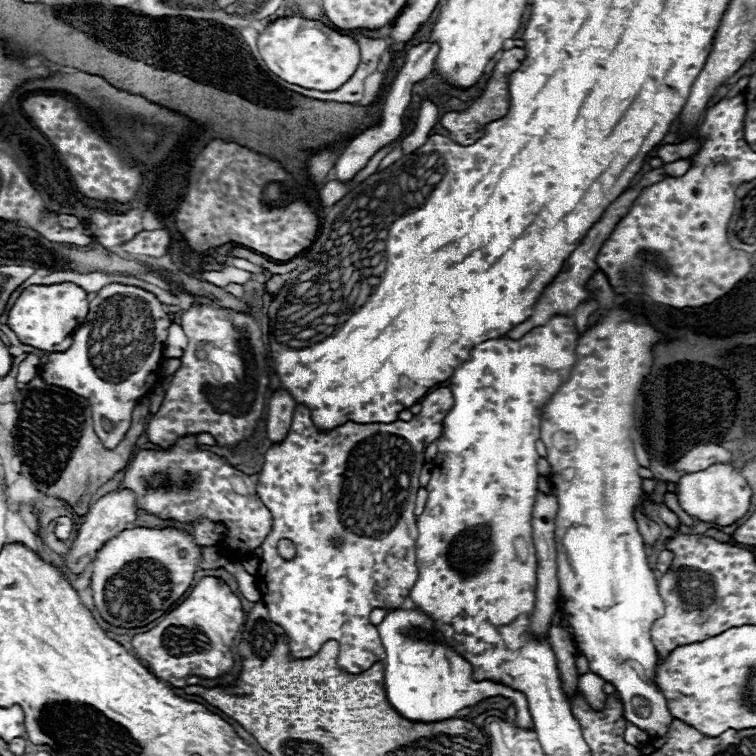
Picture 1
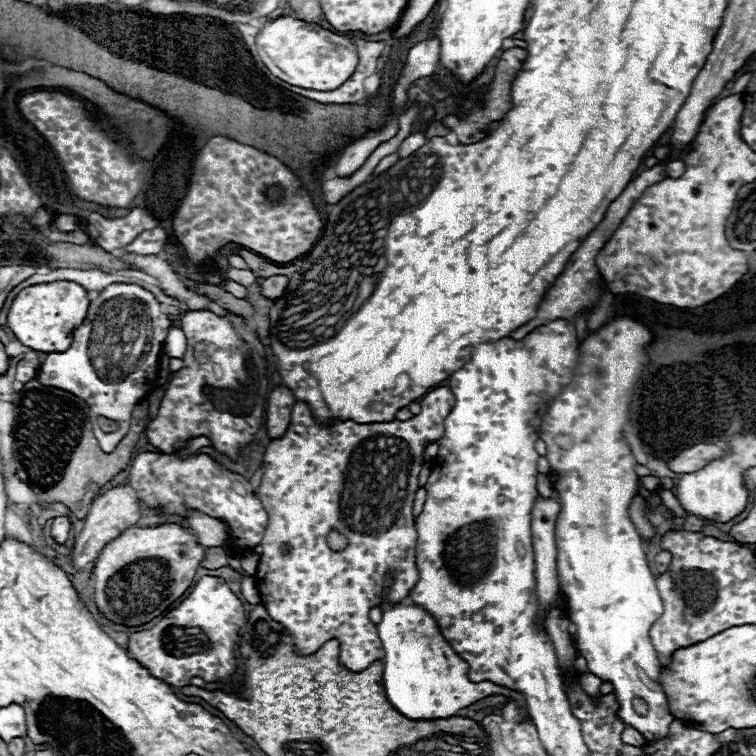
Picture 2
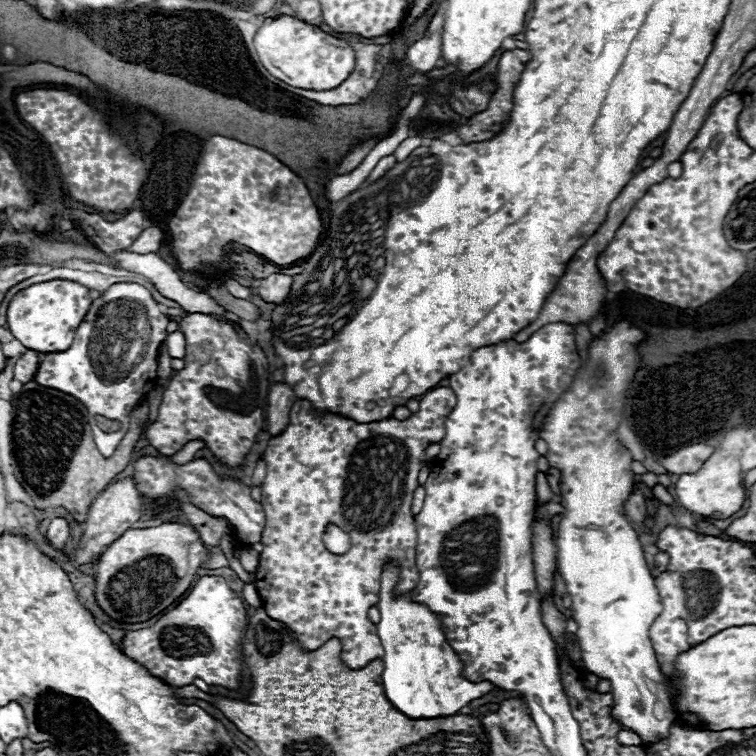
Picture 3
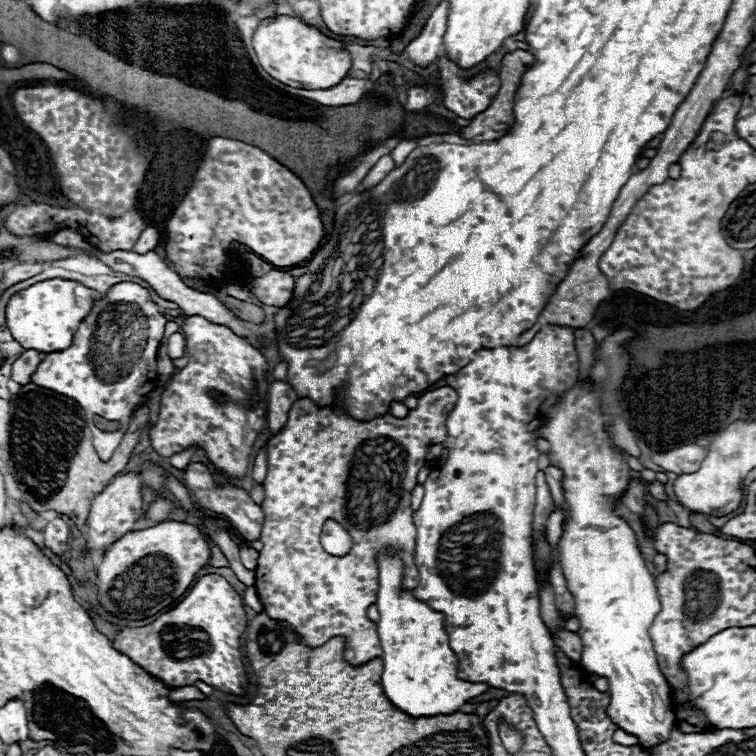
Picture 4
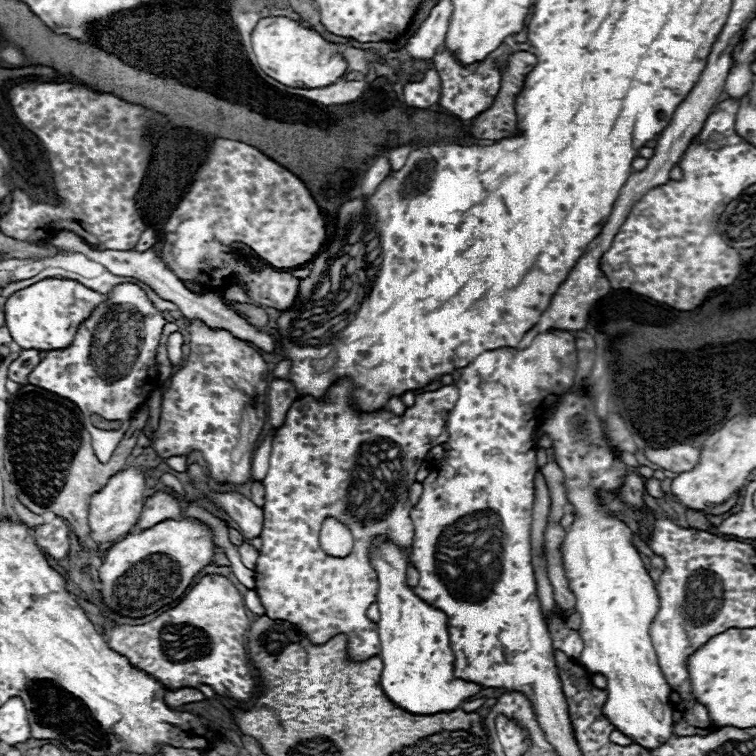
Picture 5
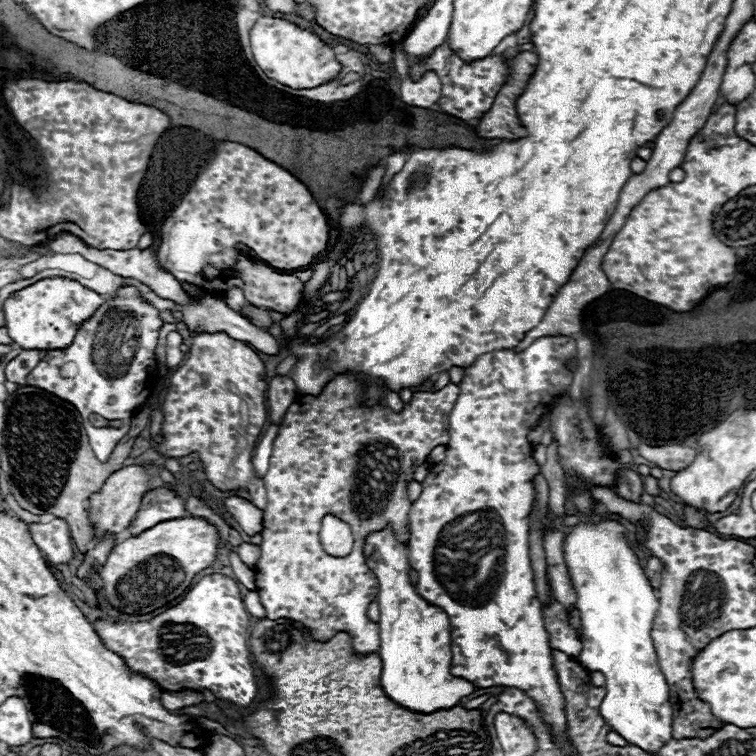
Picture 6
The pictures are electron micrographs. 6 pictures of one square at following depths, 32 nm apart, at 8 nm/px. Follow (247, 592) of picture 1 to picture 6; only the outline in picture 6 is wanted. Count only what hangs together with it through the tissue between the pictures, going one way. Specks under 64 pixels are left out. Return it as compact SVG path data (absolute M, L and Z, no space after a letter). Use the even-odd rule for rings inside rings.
M250 590L250 592L244 596L244 604L246 604L246 610L248 610L254 618L266 618L266 608L262 606L258 592Z

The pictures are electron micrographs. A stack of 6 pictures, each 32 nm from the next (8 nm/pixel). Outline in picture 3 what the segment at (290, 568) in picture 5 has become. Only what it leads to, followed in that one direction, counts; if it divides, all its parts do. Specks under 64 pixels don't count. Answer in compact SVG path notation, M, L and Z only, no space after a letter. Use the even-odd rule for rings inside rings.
M436 388L420 396L420 410L406 420L384 418L360 424L338 414L318 414L308 400L296 400L290 410L288 426L282 434L270 438L266 456L266 478L262 482L262 508L266 526L262 532L262 552L256 568L256 588L266 614L284 622L306 648L314 650L330 638L342 640L342 660L350 668L362 668L370 660L382 658L384 650L376 634L376 624L368 618L368 608L378 604L380 574L384 560L396 560L402 568L398 594L410 592L418 584L418 568L414 564L416 528L410 510L414 490L418 488L418 472L426 462L426 448L446 436L446 416L456 404L452 388ZM334 522L348 532L352 546L346 554L330 554L322 544L326 524Z

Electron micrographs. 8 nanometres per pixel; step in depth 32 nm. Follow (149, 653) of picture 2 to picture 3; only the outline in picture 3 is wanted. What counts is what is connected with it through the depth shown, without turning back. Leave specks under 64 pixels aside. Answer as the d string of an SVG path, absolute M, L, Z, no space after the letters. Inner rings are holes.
M202 576L190 590L190 594L170 612L166 612L154 626L142 628L142 630L126 630L120 644L116 644L126 656L130 656L134 662L144 666L152 676L160 678L168 686L188 686L196 678L204 680L206 684L222 686L226 690L240 690L242 684L242 652L240 652L240 640L242 630L248 624L246 608L242 604L242 598L228 586L228 582L222 576Z

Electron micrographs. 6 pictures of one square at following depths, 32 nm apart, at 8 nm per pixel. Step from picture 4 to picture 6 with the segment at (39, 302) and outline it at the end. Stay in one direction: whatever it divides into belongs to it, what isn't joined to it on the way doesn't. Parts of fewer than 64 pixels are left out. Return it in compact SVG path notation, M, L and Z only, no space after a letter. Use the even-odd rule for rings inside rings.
M44 278L28 288L14 292L4 302L4 318L10 338L20 348L38 348L38 350L62 350L68 348L82 322L86 322L102 304L104 296L84 288L82 284L68 278Z

